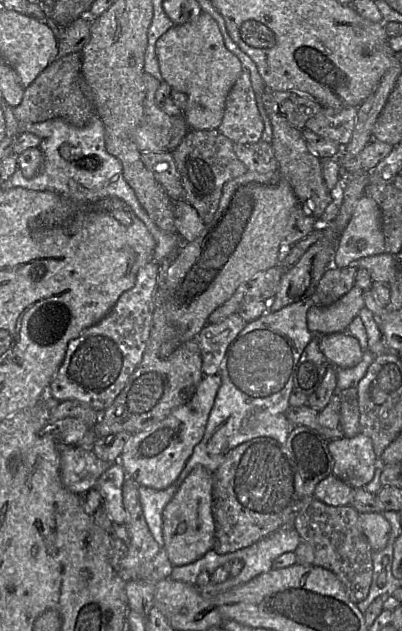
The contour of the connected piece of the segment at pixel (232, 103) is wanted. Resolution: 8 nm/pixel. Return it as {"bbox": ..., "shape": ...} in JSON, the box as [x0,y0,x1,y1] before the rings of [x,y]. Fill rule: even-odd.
{"bbox":[217,70,263,143],"shape":[[[243,70],[226,99],[222,123],[217,128],[235,143],[256,143],[262,138],[263,119],[250,73]]]}

